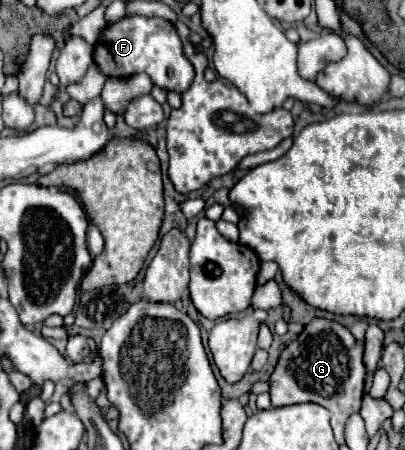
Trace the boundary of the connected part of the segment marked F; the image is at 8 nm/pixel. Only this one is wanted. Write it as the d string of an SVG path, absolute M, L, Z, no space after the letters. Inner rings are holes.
M125 16L119 22L107 24L95 44L93 60L107 78L125 78L145 72L155 86L175 90L179 94L185 92L185 88L189 88L189 84L193 82L193 66L183 54L181 38L175 26L163 18ZM169 70L173 70L173 76L167 74Z

